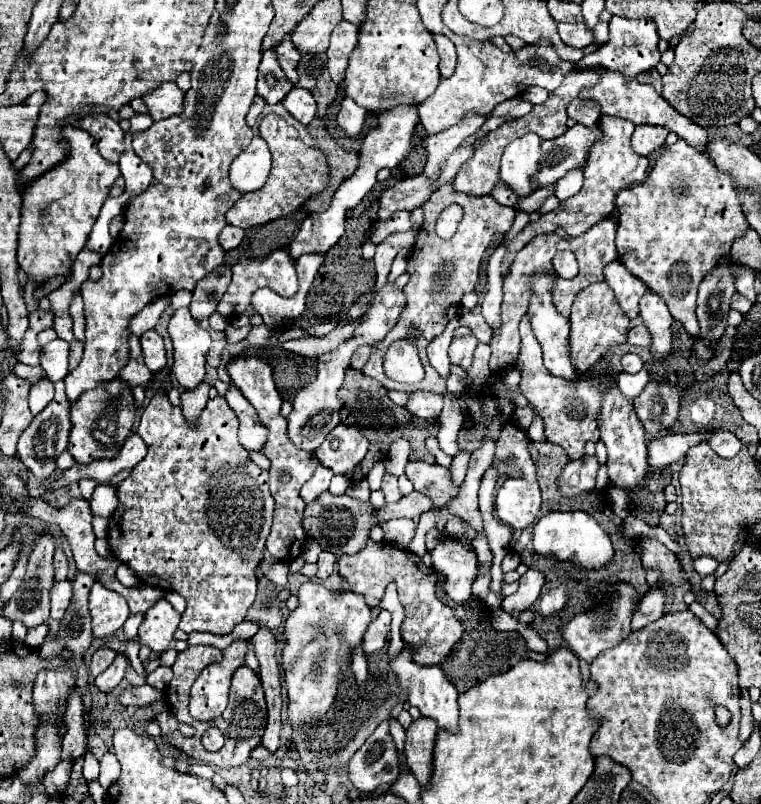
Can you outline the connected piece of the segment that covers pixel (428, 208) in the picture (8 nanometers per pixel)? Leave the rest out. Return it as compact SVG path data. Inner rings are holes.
M448 186L436 190L436 194L432 194L432 198L428 200L428 204L422 206L422 210L424 210L424 224L418 230L416 244L412 248L412 256L410 256L410 262L408 262L408 268L406 268L408 274L410 274L410 282L404 288L406 298L408 298L406 308L400 314L400 322L386 334L386 338L372 346L370 362L366 362L366 366L362 368L362 374L376 378L386 390L424 390L424 392L434 392L434 394L444 396L448 392L446 382L430 366L428 356L426 356L426 346L436 336L440 336L444 332L446 324L450 322L450 318L458 314L462 296L474 290L474 286L478 282L478 268L480 268L482 256L484 256L486 248L490 246L490 242L494 240L496 234L506 234L512 228L514 210L510 206L500 206L492 196L468 198L468 194L452 194L452 190L448 190ZM450 204L460 204L464 208L464 218L462 218L460 228L454 234L454 238L442 240L436 234L434 224L436 224L436 218L440 216L440 212ZM412 328L418 330L416 340L418 340L420 360L424 364L426 376L424 376L424 380L420 384L408 386L408 384L400 384L400 382L394 382L390 378L386 378L386 374L382 370L382 360L384 360L386 348L392 342L396 342L396 340L404 338L406 334L410 334Z

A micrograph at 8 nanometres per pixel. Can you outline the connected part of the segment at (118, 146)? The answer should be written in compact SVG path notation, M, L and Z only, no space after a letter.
M88 116L80 122L80 128L86 130L98 144L100 154L110 160L110 162L118 162L120 154L124 152L124 130L120 128L120 124L116 120L112 120L110 116Z

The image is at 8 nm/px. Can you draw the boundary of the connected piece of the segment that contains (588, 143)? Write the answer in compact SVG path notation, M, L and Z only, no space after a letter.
M572 126L566 134L552 140L542 140L544 158L540 164L540 186L552 186L568 170L584 168L588 162L590 148L600 140L600 126Z

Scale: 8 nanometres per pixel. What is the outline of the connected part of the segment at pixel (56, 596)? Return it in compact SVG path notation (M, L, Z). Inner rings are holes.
M68 580L52 586L52 618L54 620L60 620L64 616L66 608L70 606L70 600L72 600L72 584Z

